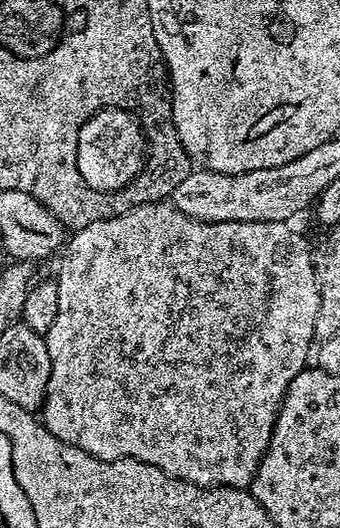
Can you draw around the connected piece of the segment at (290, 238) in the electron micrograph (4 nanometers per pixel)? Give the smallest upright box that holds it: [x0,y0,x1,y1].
[42,201,320,488]

